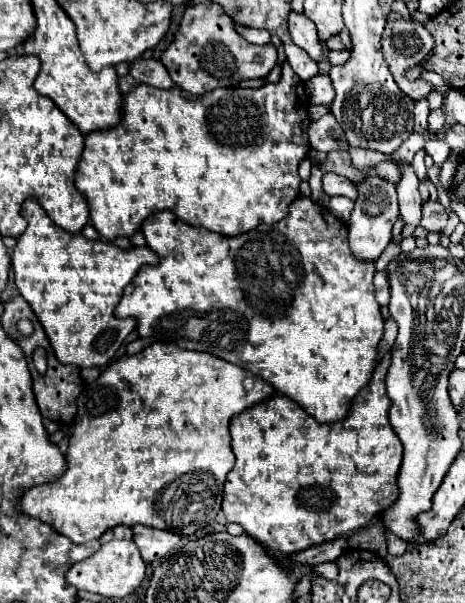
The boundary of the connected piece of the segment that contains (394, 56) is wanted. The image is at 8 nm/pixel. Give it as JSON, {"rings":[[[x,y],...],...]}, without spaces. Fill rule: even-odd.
{"rings":[[[398,18],[398,20],[392,20],[386,24],[384,28],[384,34],[382,34],[382,54],[384,54],[384,60],[396,80],[396,84],[400,86],[400,90],[410,96],[412,100],[418,100],[418,98],[424,98],[428,96],[428,92],[432,90],[432,84],[426,82],[426,80],[416,80],[416,82],[408,82],[404,78],[404,70],[414,66],[416,62],[420,62],[422,58],[426,58],[428,54],[434,52],[434,36],[430,36],[430,32],[414,18]]]}

